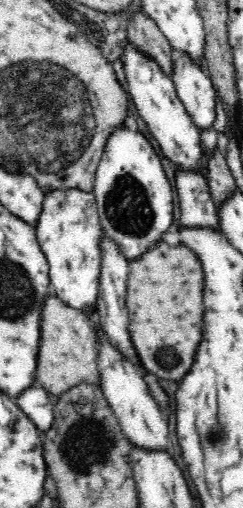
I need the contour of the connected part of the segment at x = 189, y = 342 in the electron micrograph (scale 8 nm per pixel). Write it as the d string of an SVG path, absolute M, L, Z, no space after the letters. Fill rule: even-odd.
M164 241L142 254L136 262L129 263L128 296L126 306L130 312L132 340L142 366L160 379L182 380L196 360L198 346L204 334L204 274L198 255L188 245L169 246Z

